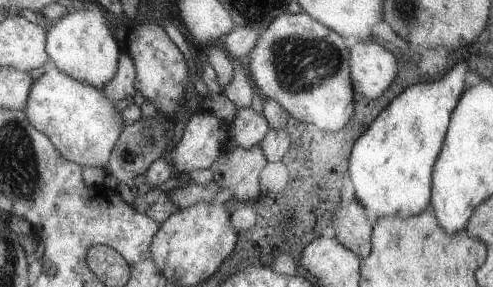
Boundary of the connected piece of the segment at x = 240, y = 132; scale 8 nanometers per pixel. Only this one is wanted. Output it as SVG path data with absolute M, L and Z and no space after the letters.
M251 106L235 110L235 115L231 119L232 125L230 136L233 136L237 146L244 149L259 144L269 130L267 120L262 114L254 112Z

